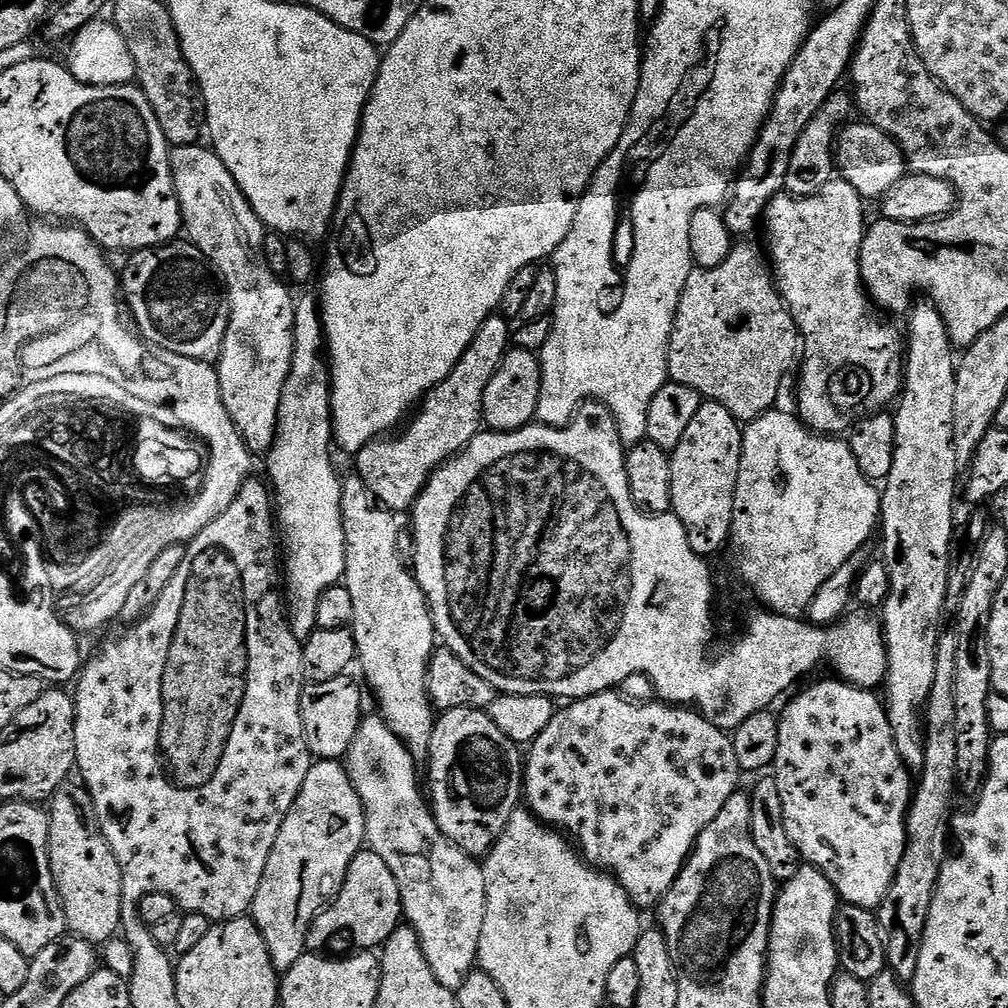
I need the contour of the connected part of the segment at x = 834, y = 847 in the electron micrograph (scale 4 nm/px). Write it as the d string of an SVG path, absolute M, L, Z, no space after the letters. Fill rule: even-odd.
M839 678L831 679L824 680L821 684L810 685L805 692L797 691L791 697L793 700L789 702L788 709L784 713L782 711L779 713L780 729L774 779L778 786L778 794L782 794L782 814L786 822L786 834L790 834L790 842L794 842L803 863L824 872L828 881L836 887L837 897L845 905L876 910L879 909L883 896L888 893L896 867L904 857L904 847L908 845L908 808L914 795L914 780L913 777L912 780L908 777L911 776L910 769L904 765L902 758L898 758L898 746L894 746L894 734L890 730L888 709L883 699L875 691L856 688L852 684L845 684Z

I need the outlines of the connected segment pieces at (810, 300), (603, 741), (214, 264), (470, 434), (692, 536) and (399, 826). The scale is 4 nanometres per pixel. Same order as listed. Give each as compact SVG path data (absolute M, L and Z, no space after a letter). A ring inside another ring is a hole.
M833 178L818 190L818 194L775 196L762 217L762 230L764 228L764 236L768 239L766 256L776 288L800 334L804 372L808 376L824 372L824 388L800 388L796 392L799 419L817 434L847 433L855 425L858 414L879 413L881 410L876 407L876 372L892 368L899 373L902 368L901 333L899 336L894 325L876 317L877 309L868 299L864 281L860 278L860 244L866 231L864 207L865 201L850 182Z
M609 690L606 692L599 692L593 696L584 696L580 700L571 701L567 706L568 708L561 707L557 711L556 716L550 722L550 726L546 726L546 730L542 730L542 734L538 734L538 738L533 740L530 747L526 752L526 759L523 761L524 766L524 787L522 789L523 799L526 801L527 811L531 812L537 820L541 820L544 824L548 825L553 830L559 830L565 837L570 838L573 845L578 846L578 851L585 864L591 864L592 867L601 869L608 873L608 875L614 877L618 883L622 886L622 890L626 890L626 894L630 897L633 904L637 909L645 910L644 908L655 909L659 905L662 897L668 893L670 886L674 886L674 882L678 878L678 874L684 869L684 863L688 861L688 857L692 855L692 851L696 849L696 843L698 838L702 834L702 830L706 830L706 826L710 826L710 822L714 822L714 818L718 818L718 813L721 812L722 806L726 806L726 802L730 802L730 798L741 787L740 779L742 779L742 773L738 766L738 754L734 754L734 746L732 745L731 735L725 729L714 726L699 712L693 710L688 706L673 706L668 702L637 702L625 698L619 691Z
M200 147L171 149L172 177L184 219L183 231L186 236L188 232L187 239L195 244L198 250L202 250L204 259L218 273L228 293L228 329L222 342L220 359L215 365L222 390L222 402L249 451L253 454L264 454L271 448L276 437L278 406L282 402L282 390L286 386L290 362L294 358L294 318L297 301L292 300L291 294L288 293L289 285L272 273L272 268L264 257L264 223L260 221L258 214L254 214L250 202L234 182L230 170L226 170L226 166L216 157L211 147Z
M493 314L484 323L466 354L462 354L452 373L428 391L418 411L407 421L408 429L406 424L397 440L377 438L361 452L355 453L355 471L373 498L389 512L407 513L432 479L433 472L464 451L477 432L481 431L486 386L490 386L490 378L494 378L498 366L510 350L508 326L509 321L504 316Z
M704 402L686 426L682 442L671 449L672 512L682 522L686 538L699 556L712 558L723 544L729 543L743 441L741 421L734 419L726 406Z
M368 714L361 719L360 729L346 757L346 767L354 790L358 790L358 798L364 807L367 847L374 854L378 854L378 858L382 858L386 866L390 866L390 874L394 874L398 882L403 919L418 934L422 954L426 954L430 970L434 970L434 978L438 978L442 986L458 990L476 964L478 938L482 934L486 910L486 882L481 861L463 852L457 844L450 842L442 834L432 817L421 781L420 784L416 781L418 762L410 754L408 745L401 742L394 730L390 730L383 716Z

